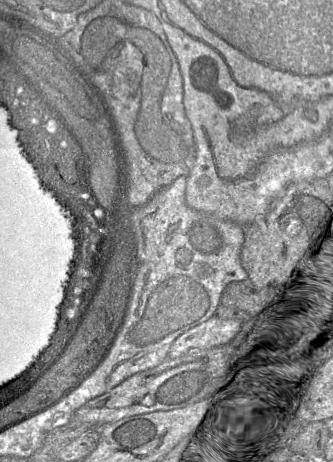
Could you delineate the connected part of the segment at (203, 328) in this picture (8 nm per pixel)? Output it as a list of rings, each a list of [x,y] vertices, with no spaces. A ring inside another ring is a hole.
[[[216,315],[178,336],[172,343],[168,358],[185,356],[195,350],[207,350],[230,343],[242,326],[242,319],[222,319]]]

